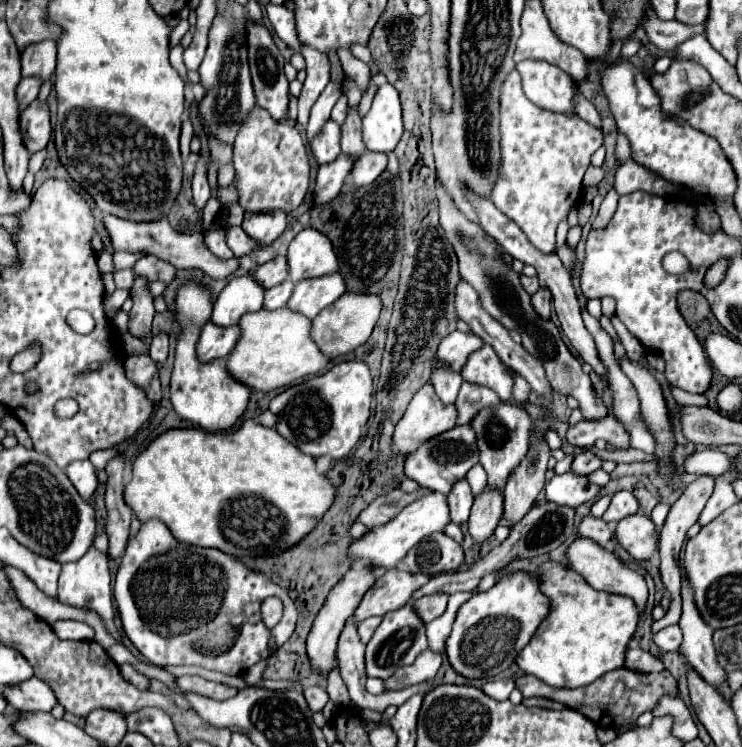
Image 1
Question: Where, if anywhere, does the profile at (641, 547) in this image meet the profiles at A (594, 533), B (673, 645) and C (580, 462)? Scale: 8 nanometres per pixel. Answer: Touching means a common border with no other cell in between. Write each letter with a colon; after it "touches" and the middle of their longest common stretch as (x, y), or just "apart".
A: touches (613, 533)
B: apart
C: apart

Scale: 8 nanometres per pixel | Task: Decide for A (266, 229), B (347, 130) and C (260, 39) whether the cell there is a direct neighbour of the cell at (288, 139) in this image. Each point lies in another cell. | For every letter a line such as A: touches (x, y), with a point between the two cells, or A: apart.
A: touches (270, 211)
B: apart
C: touches (269, 113)

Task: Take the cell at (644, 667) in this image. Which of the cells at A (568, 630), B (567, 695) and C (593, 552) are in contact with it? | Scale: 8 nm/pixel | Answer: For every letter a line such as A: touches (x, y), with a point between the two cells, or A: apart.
A: touches (624, 658)
B: touches (643, 673)
C: apart

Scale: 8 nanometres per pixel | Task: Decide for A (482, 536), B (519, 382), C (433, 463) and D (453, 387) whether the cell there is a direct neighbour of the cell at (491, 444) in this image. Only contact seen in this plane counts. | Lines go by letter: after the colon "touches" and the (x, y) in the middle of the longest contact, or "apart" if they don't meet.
A: touches (493, 490)
B: touches (517, 403)
C: touches (476, 442)
D: apart

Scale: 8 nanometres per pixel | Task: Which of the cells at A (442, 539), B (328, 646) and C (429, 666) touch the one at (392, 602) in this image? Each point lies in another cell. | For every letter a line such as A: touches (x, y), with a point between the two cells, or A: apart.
A: touches (415, 573)
B: touches (364, 594)
C: apart

